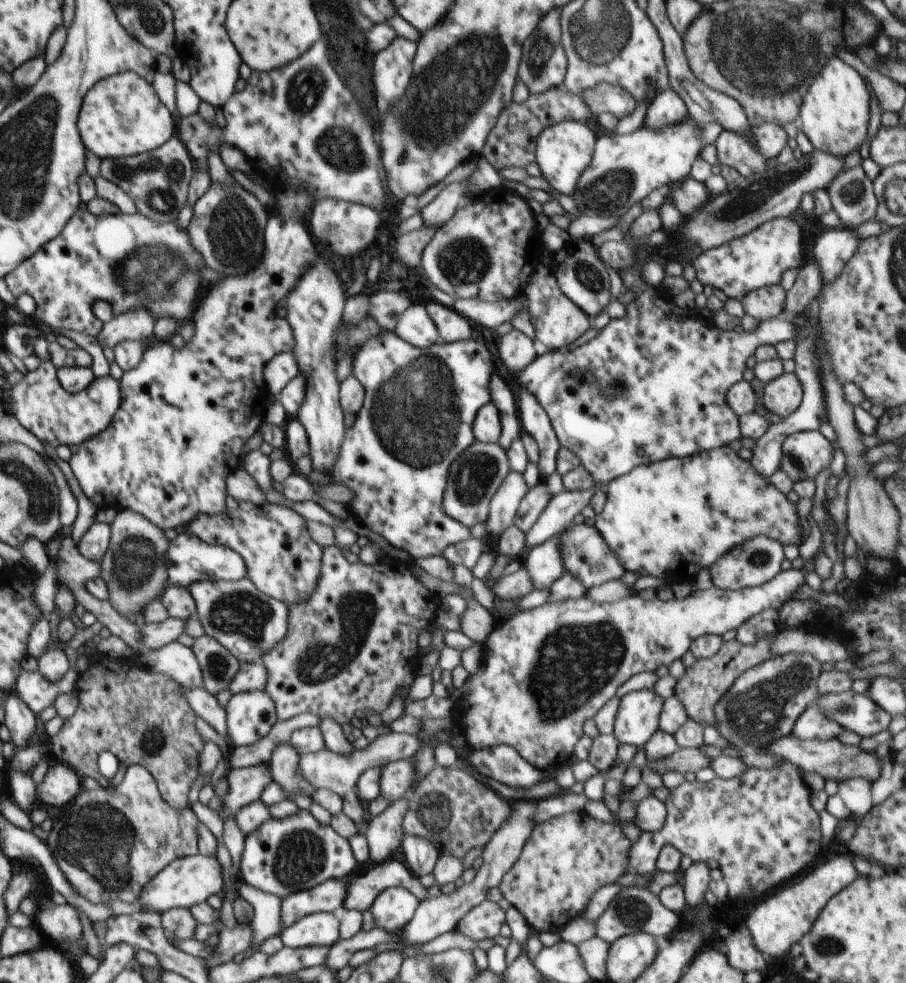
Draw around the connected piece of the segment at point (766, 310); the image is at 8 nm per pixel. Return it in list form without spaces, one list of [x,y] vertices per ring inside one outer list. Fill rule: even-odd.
[[[775,285],[750,291],[741,303],[746,313],[759,321],[765,321],[782,314],[786,297],[787,292],[782,285]]]

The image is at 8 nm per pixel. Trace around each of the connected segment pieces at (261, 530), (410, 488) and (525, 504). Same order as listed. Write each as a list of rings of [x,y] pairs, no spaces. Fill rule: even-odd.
[[[266,502],[250,511],[243,511],[240,508],[237,510],[226,508],[225,512],[219,515],[199,515],[186,527],[186,531],[192,532],[209,545],[218,544],[235,550],[246,563],[248,578],[263,593],[291,606],[297,602],[305,601],[314,592],[316,583],[321,576],[323,548],[312,540],[306,521],[302,515],[289,507]]]
[[[384,332],[380,337],[364,343],[356,356],[352,359],[353,375],[362,384],[365,399],[362,408],[355,416],[354,425],[349,428],[344,435],[343,443],[339,452],[339,457],[331,470],[331,482],[342,483],[354,491],[354,498],[348,503],[354,513],[352,517],[357,519],[358,524],[362,524],[370,530],[383,536],[388,542],[396,547],[406,550],[412,558],[426,558],[426,556],[441,555],[442,551],[451,544],[469,539],[470,530],[457,520],[450,518],[442,508],[443,494],[448,480],[451,464],[468,448],[476,438],[473,433],[473,422],[477,412],[485,404],[491,402],[491,376],[496,374],[495,364],[492,361],[492,354],[488,350],[487,335],[478,338],[470,337],[463,341],[453,343],[436,342],[427,349],[412,346],[409,342],[402,340],[392,332]]]
[[[542,479],[536,486],[530,488],[521,500],[513,525],[524,533],[529,531],[552,497],[545,479]]]

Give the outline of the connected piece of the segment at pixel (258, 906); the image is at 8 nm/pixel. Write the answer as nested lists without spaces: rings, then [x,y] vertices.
[[[240,882],[236,888],[238,896],[249,902],[253,908],[250,925],[253,930],[252,946],[261,945],[267,938],[280,934],[281,898],[264,892],[251,884]]]

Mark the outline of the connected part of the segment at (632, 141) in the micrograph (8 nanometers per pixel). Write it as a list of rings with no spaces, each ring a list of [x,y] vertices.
[[[690,116],[681,123],[657,131],[641,126],[630,134],[606,134],[597,138],[590,164],[579,176],[571,195],[582,215],[621,217],[655,188],[664,184],[670,186],[690,176],[694,159],[702,149],[700,132]]]

